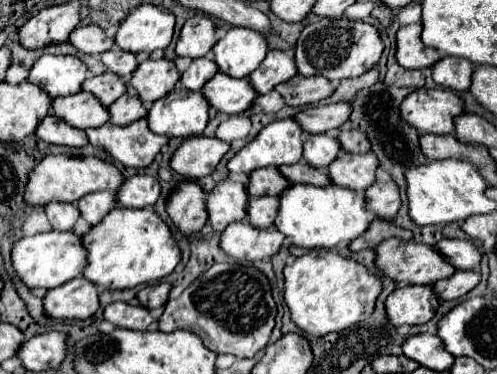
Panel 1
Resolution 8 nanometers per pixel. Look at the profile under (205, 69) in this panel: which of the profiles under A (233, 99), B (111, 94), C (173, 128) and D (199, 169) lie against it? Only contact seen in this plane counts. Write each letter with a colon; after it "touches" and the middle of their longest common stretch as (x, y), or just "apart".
A: touches (208, 80)
B: apart
C: touches (187, 89)
D: apart

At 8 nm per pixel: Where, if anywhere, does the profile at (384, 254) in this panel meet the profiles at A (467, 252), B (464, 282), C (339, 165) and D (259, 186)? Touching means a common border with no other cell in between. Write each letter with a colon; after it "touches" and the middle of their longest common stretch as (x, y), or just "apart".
A: touches (443, 257)
B: touches (444, 278)
C: apart
D: apart

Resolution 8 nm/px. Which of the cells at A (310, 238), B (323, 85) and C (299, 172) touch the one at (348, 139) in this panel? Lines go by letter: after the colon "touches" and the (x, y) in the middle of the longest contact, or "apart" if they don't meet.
A: apart
B: apart
C: apart

